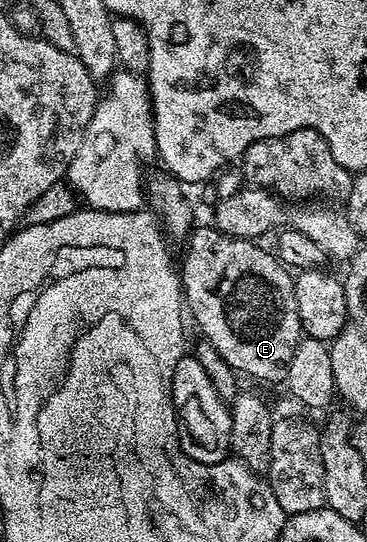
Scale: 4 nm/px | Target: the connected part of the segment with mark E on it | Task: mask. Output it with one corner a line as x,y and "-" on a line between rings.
215,226
193,227
184,248
184,268
179,269
186,308
200,327
199,335
209,340
222,354
222,358
237,373
245,372
256,380
283,381
287,374
295,348
302,339
302,329
296,299
294,276
271,251
259,248
256,240
235,240

